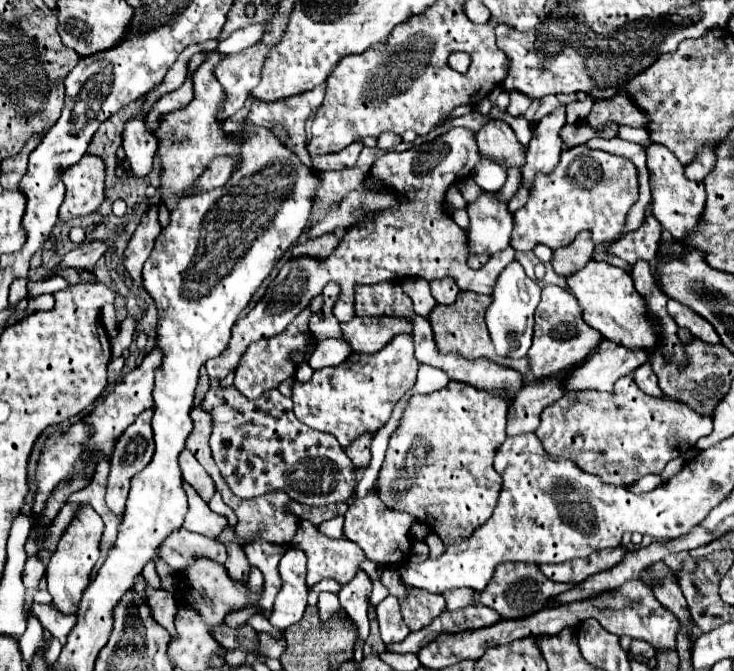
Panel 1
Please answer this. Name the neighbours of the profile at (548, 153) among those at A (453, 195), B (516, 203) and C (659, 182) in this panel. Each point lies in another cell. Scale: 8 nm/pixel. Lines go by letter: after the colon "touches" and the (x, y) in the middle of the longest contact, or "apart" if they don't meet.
A: apart
B: touches (526, 188)
C: apart

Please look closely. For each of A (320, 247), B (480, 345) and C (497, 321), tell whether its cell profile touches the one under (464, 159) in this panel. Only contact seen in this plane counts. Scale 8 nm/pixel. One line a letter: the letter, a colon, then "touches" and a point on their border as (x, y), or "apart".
A: touches (318, 258)
B: touches (476, 292)
C: touches (498, 275)

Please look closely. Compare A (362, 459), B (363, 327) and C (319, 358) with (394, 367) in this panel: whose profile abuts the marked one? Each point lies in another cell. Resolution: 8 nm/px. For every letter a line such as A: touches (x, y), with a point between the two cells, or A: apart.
A: touches (358, 438)
B: touches (383, 346)
C: touches (335, 365)

